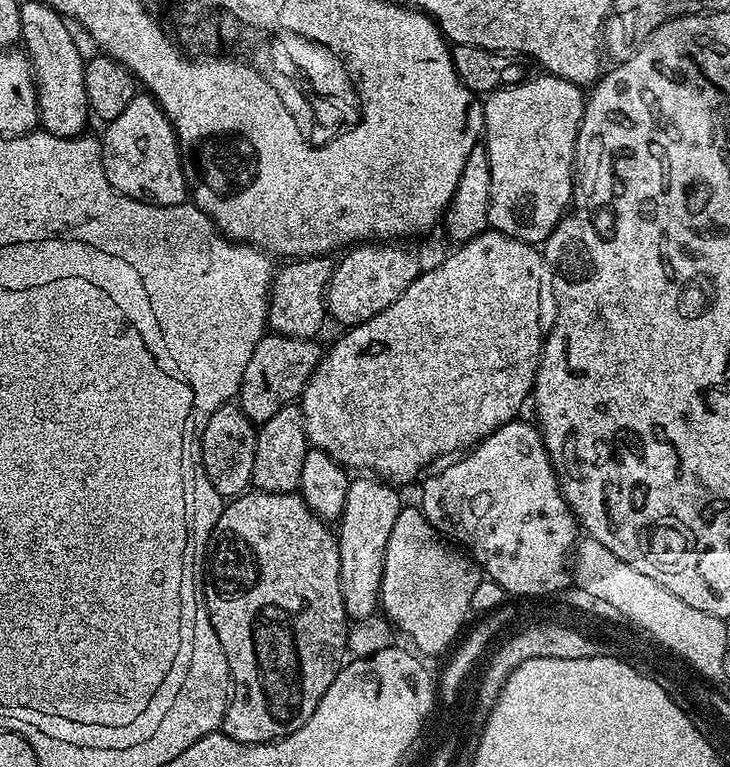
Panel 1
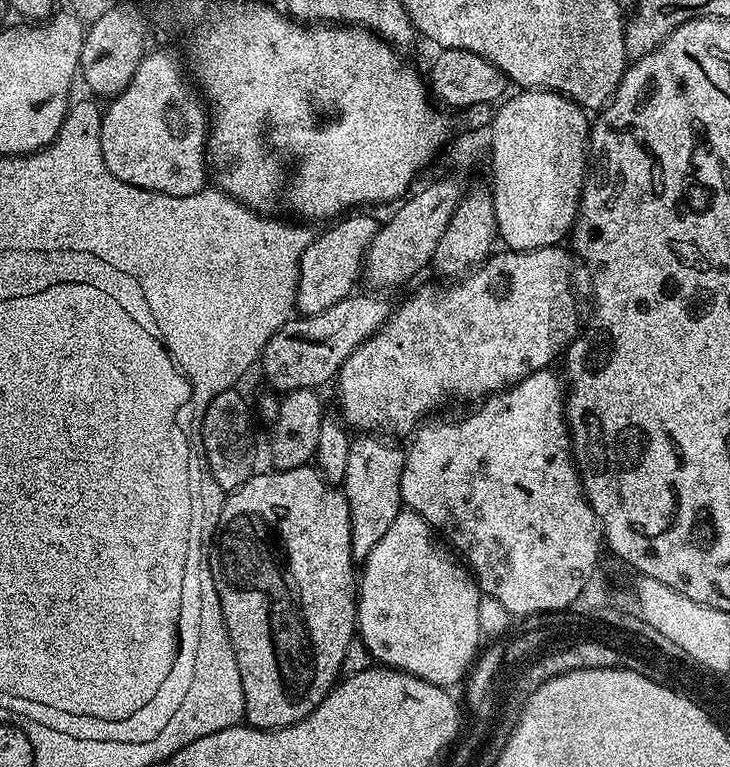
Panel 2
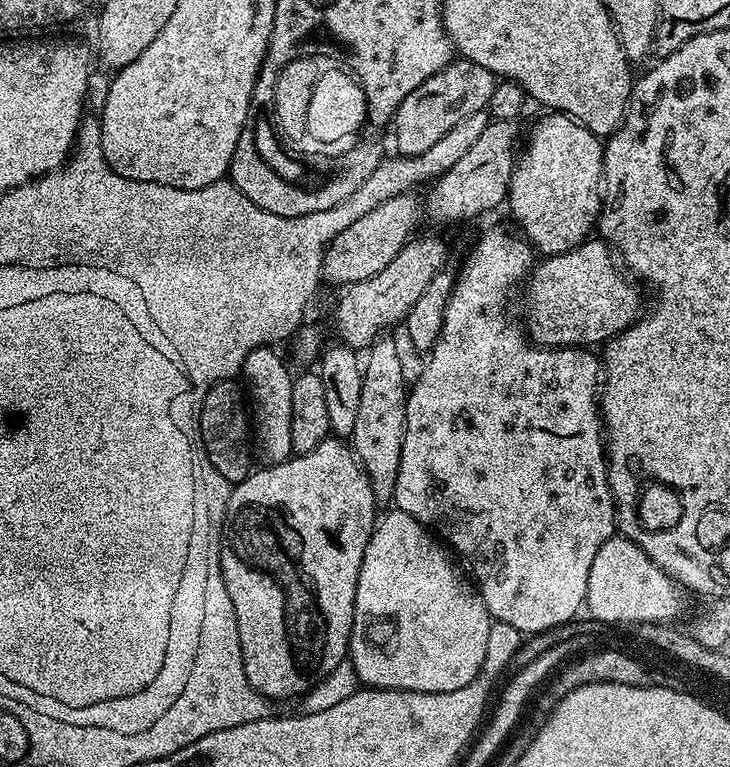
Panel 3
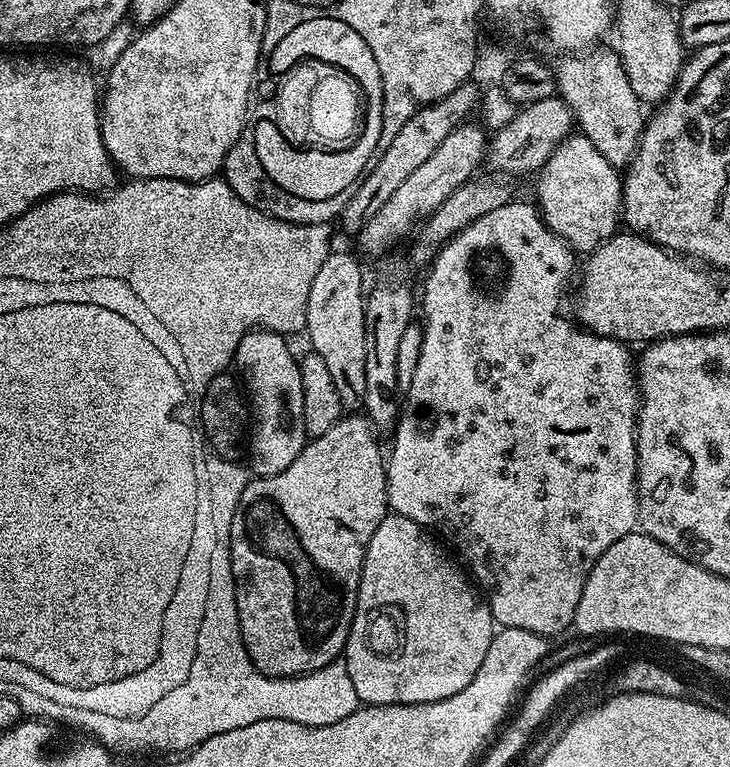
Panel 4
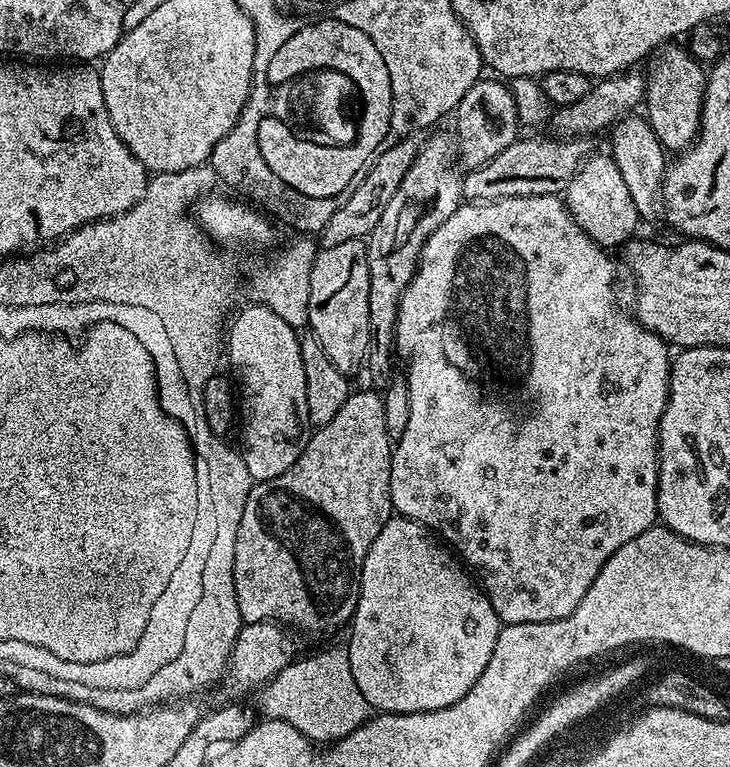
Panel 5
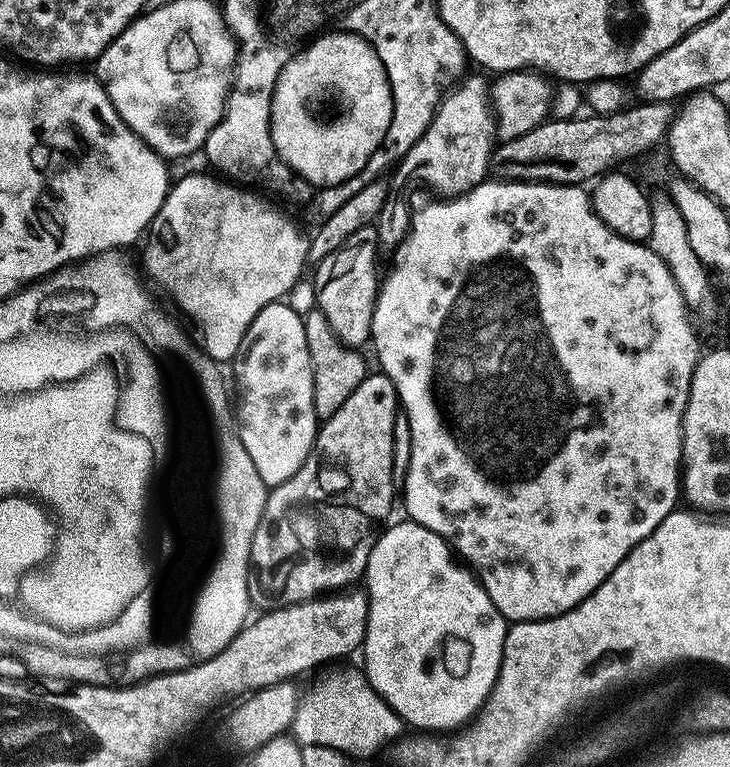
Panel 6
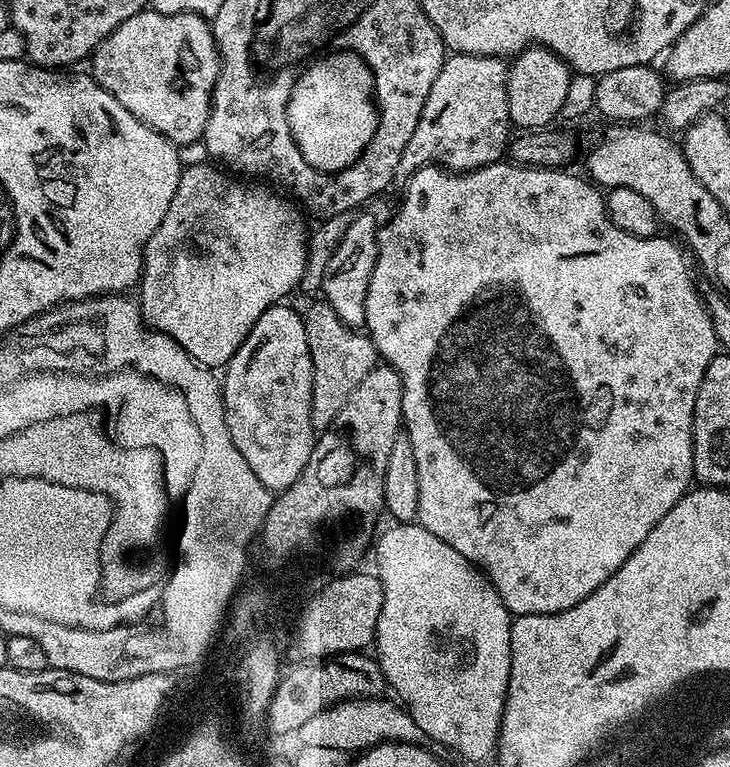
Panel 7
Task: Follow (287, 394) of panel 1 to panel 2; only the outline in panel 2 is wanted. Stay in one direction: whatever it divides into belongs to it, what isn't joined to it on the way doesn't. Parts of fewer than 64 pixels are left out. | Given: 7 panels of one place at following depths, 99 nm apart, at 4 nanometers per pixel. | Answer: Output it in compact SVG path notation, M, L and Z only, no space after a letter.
M353 294L317 316L301 315L287 320L272 335L270 342L266 342L258 361L258 368L264 371L265 382L273 388L269 389L276 394L303 388L323 389L323 384L328 379L329 383L339 373L353 350L369 340L389 318L390 307L380 297L383 295L368 295L372 296Z

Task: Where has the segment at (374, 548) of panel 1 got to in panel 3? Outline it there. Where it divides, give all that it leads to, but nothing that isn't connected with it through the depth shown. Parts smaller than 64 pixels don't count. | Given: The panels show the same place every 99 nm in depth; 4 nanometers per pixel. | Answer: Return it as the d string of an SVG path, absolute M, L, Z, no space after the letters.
M377 338L367 349L362 364L364 381L362 399L358 402L358 415L350 437L350 447L356 459L364 465L377 505L391 505L398 482L398 462L402 458L402 438L405 436L406 402L409 389L404 388L404 364L400 361L400 348L392 340Z

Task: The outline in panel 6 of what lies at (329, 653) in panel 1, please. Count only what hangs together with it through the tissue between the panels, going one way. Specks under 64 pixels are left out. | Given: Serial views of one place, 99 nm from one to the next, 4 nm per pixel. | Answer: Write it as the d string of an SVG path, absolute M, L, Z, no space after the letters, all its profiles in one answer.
M383 374L365 375L364 381L354 390L354 394L350 394L350 398L346 398L346 402L342 402L342 406L338 406L338 410L334 410L332 416L327 417L319 425L316 433L316 441L312 444L312 453L306 458L306 462L302 462L302 466L298 470L298 474L294 474L290 478L286 478L286 482L275 485L265 495L264 509L260 514L252 541L250 542L250 550L248 558L250 561L251 571L254 573L254 584L260 589L255 589L254 596L260 600L265 600L268 606L283 606L286 604L301 604L304 600L315 600L323 597L325 594L336 594L341 590L347 589L349 586L361 579L364 575L364 567L368 564L370 558L370 550L372 545L376 543L378 527L376 523L379 520L387 521L388 515L392 512L392 478L394 478L392 455L394 454L394 422L398 417L398 397L396 395L396 387L394 382L390 382L390 378Z

